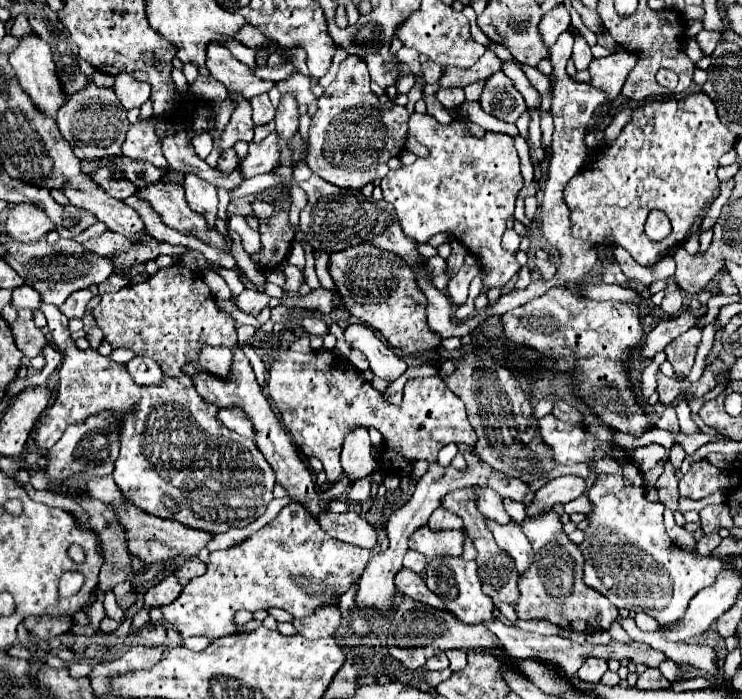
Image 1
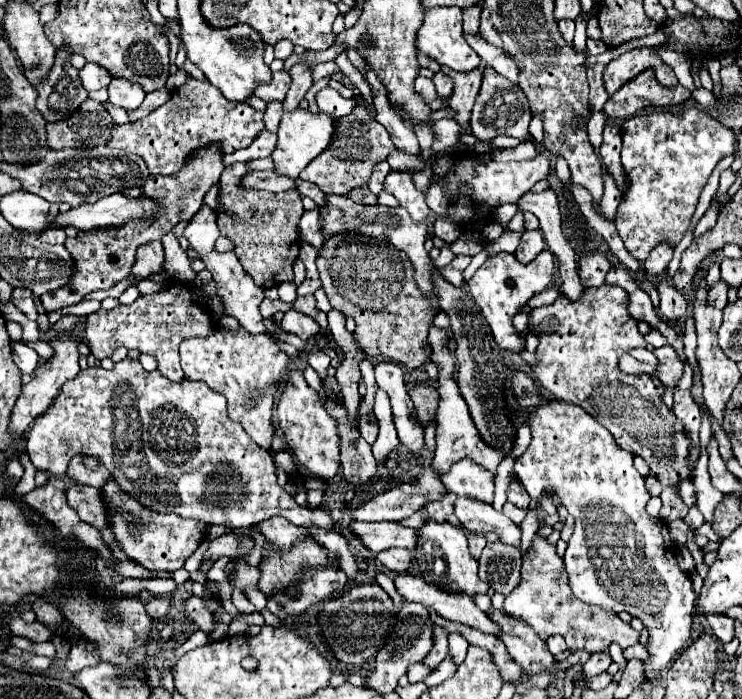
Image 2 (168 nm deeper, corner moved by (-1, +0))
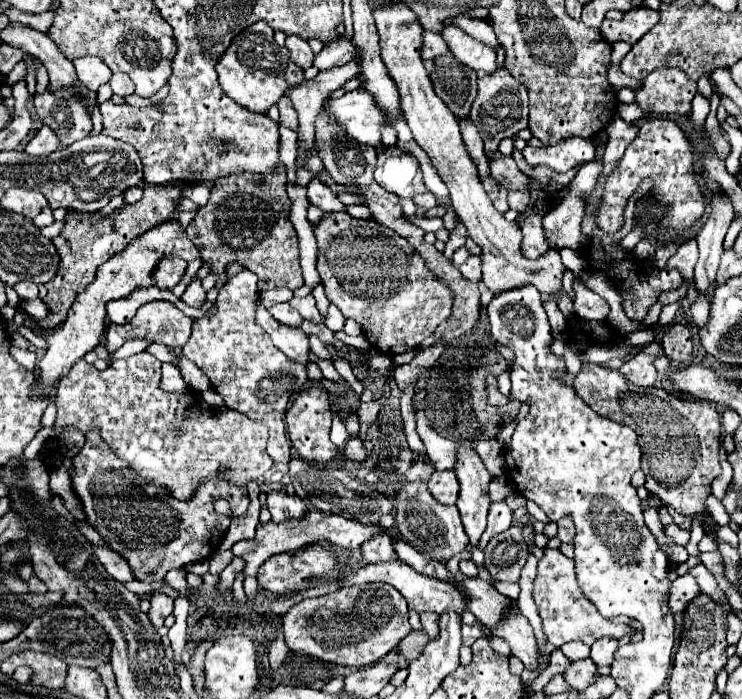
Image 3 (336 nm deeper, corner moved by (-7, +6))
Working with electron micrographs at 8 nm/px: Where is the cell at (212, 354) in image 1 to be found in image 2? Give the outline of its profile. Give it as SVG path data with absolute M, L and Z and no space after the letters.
M219 327L207 337L189 337L181 343L181 367L185 377L193 381L205 381L211 391L225 395L227 413L233 421L241 423L245 433L255 439L263 449L271 449L275 423L273 405L275 393L285 379L285 371L291 367L287 353L267 335L251 335L245 329Z

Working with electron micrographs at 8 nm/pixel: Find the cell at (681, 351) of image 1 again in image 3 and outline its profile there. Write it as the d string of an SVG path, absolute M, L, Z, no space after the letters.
M653 341L649 343L641 353L637 353L631 361L627 361L623 367L621 367L621 373L633 381L635 385L641 385L641 387L653 387L655 379L657 379L657 369L653 367L653 361L657 357L663 357L663 345Z

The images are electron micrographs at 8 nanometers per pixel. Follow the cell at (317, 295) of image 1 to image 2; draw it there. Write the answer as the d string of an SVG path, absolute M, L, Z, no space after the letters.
M307 295L307 297L297 297L295 303L293 303L293 309L303 313L303 315L309 315L311 319L315 319L323 331L327 331L327 315L321 313L317 307L315 307L315 297L313 295Z

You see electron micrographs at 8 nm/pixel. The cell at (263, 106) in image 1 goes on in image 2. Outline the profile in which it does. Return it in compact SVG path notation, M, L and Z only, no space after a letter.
M279 101L269 103L269 105L267 105L267 111L265 111L265 127L275 133L275 131L279 129L281 115L283 115L283 105L281 105Z

